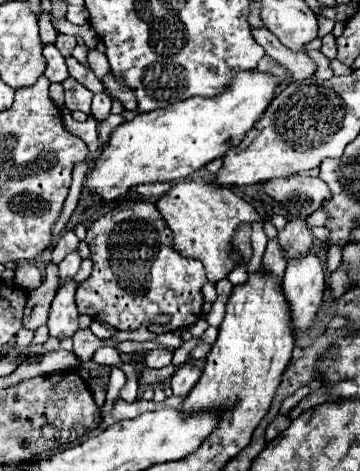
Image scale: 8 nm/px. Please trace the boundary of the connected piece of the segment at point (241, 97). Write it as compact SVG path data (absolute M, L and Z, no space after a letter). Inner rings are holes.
M255 70L249 72L237 72L233 84L225 90L225 94L215 98L187 98L175 104L169 104L167 108L153 110L147 114L137 114L133 120L123 122L117 126L107 146L103 148L101 156L95 160L93 170L85 178L85 188L91 196L101 198L103 204L109 204L121 196L125 196L133 186L149 184L149 182L177 182L187 176L191 176L195 170L203 168L207 162L215 158L223 158L233 146L237 146L249 128L261 118L261 112L269 106L269 100L273 100L277 90L277 78L269 72L259 74Z

